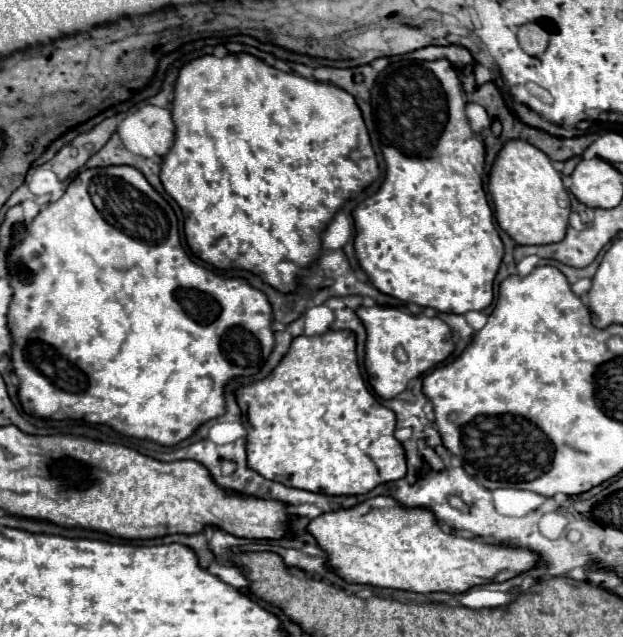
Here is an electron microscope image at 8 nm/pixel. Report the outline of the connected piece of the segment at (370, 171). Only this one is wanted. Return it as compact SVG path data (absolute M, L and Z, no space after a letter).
M240 53L240 55L226 55L222 59L214 55L206 55L200 59L194 59L186 63L180 69L178 81L176 81L176 91L174 91L174 101L172 101L172 117L176 125L176 139L174 147L170 153L162 159L162 171L160 179L166 189L166 193L180 205L184 213L184 235L190 251L206 261L208 265L228 271L228 269L246 269L264 279L268 285L272 285L278 291L294 291L298 283L298 273L300 269L306 269L322 249L322 233L336 215L336 211L352 197L356 197L360 191L364 191L370 183L374 183L380 175L376 153L372 149L368 129L364 125L362 113L350 93L336 85L326 85L318 83L306 77L300 77L296 73L282 73L264 61Z

